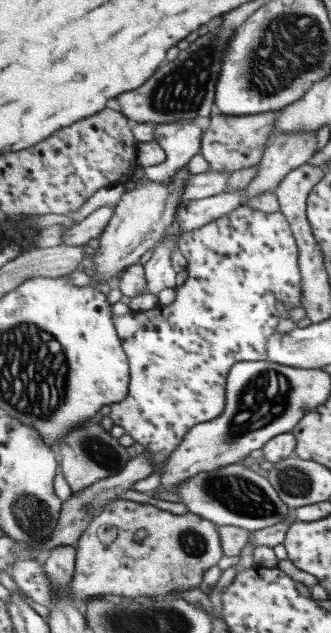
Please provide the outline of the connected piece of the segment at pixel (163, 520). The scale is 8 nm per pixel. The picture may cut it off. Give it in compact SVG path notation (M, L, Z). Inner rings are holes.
M116 500L108 504L104 512L92 519L77 544L75 577L68 592L72 592L72 596L83 610L85 604L96 597L139 600L145 597L173 598L172 593L180 593L181 590L184 593L188 589L198 587L204 579L204 573L218 565L224 557L224 545L218 533L218 525L213 521L190 511L176 515L151 504L125 500ZM140 529L148 531L148 536L139 537Z

